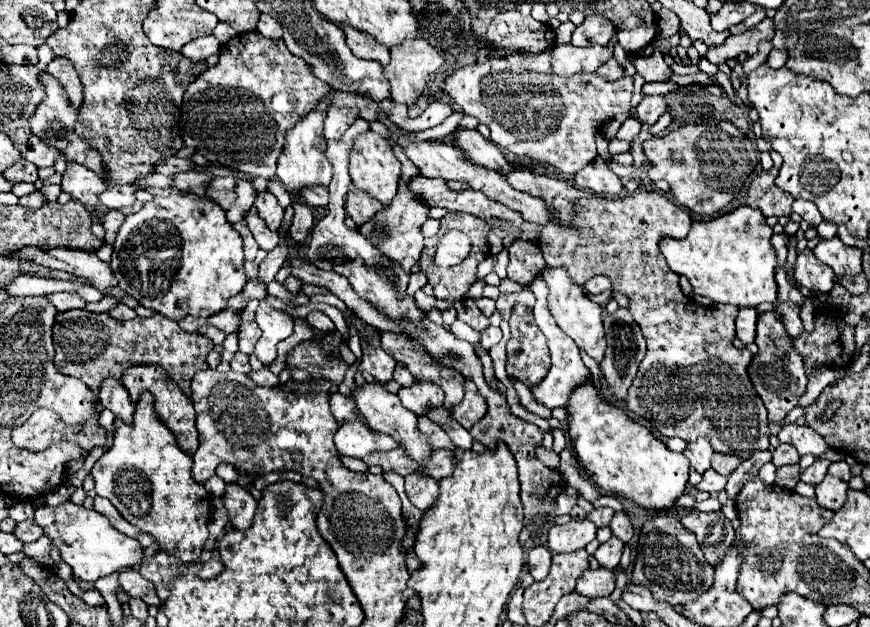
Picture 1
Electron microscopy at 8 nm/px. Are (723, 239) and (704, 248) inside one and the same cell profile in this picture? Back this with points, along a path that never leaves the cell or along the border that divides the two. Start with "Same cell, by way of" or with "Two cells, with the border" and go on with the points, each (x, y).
Same cell, by way of (715, 241)

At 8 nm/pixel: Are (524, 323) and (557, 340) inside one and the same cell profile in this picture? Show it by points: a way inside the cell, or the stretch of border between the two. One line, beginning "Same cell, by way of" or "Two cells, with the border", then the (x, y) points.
Two cells, with the border (529, 387), (540, 382), (544, 378), (545, 373), (549, 372), (550, 367), (547, 338), (536, 324), (533, 308)

